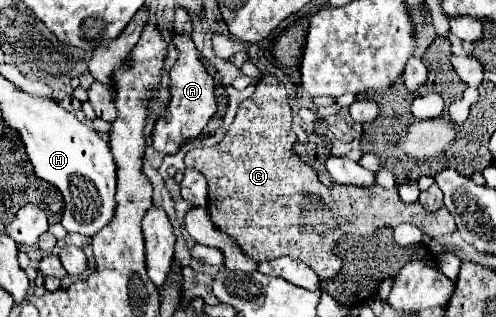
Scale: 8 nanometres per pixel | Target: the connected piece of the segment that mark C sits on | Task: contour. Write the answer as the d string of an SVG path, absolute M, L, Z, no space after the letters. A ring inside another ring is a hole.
M263 75L253 95L239 105L225 139L207 149L191 149L185 155L185 165L207 177L211 221L235 237L247 255L259 263L287 255L309 265L321 281L327 281L343 267L335 247L349 233L371 235L379 227L395 227L399 223L413 223L429 237L457 230L447 207L429 213L417 201L405 205L399 201L397 189L383 189L381 185L323 185L317 173L295 157L293 145L297 135L291 127L287 99L285 85L273 75Z

